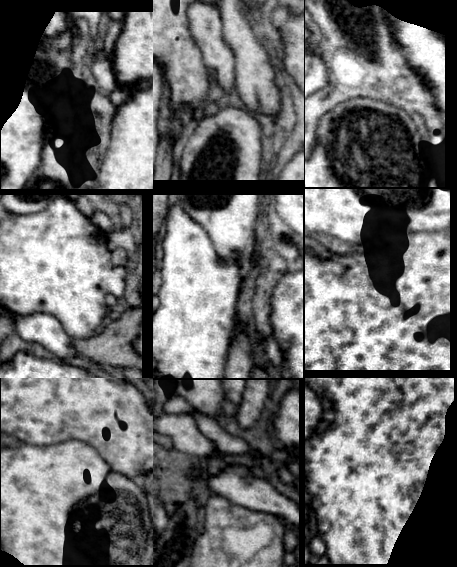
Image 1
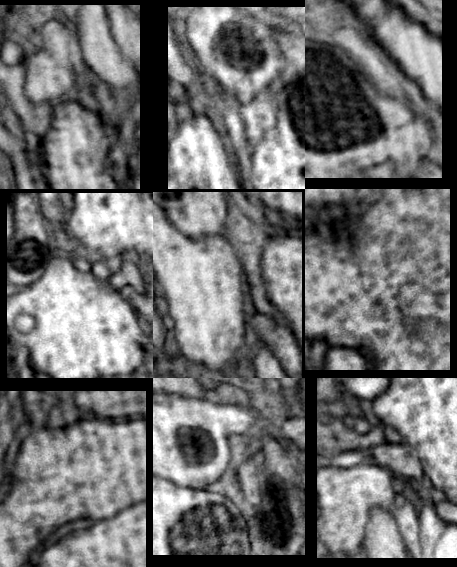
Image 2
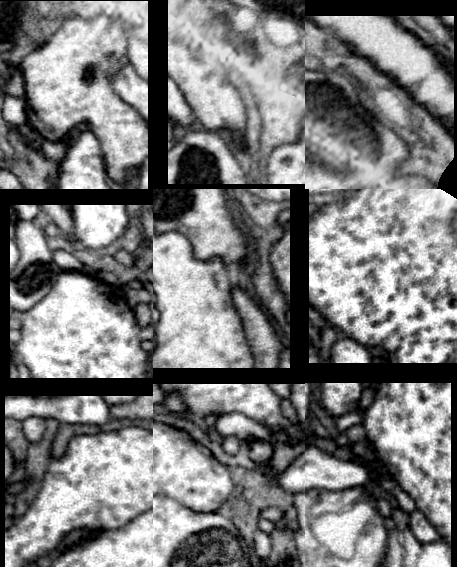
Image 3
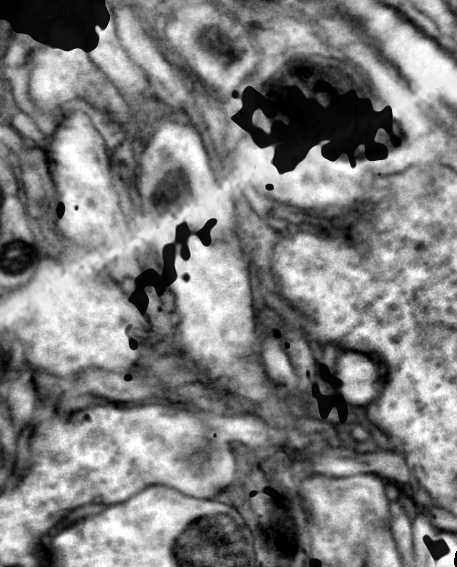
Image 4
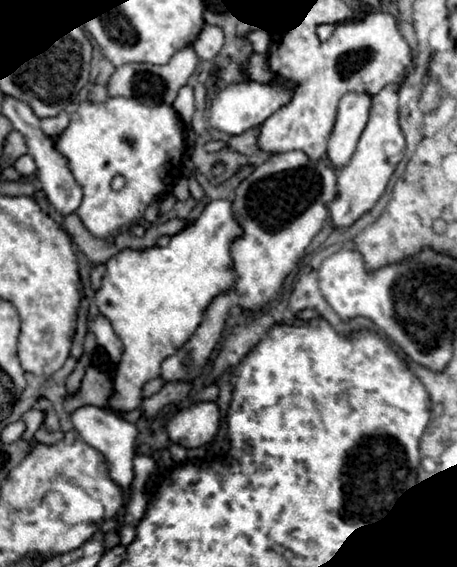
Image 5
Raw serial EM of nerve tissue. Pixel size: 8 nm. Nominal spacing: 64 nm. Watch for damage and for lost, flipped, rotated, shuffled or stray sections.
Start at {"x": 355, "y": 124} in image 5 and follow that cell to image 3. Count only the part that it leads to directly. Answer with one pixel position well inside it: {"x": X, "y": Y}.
{"x": 137, "y": 92}

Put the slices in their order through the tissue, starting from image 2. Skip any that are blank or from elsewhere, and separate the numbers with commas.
2, 4, 1, 3, 5

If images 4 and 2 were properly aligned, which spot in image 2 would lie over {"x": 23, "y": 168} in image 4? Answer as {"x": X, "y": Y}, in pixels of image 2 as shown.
{"x": 16, "y": 170}

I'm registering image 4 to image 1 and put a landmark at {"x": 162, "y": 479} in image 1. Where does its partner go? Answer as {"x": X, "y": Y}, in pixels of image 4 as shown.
{"x": 249, "y": 483}

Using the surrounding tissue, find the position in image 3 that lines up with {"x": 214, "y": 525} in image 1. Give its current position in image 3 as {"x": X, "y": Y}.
{"x": 307, "y": 519}

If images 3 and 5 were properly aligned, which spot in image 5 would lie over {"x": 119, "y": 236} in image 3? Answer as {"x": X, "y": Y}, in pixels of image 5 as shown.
{"x": 229, "y": 142}

